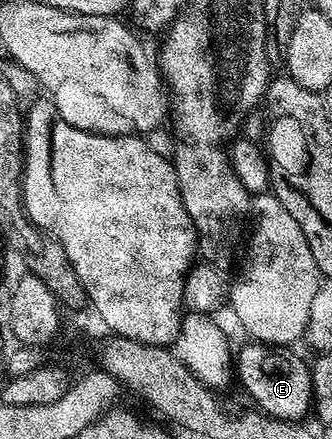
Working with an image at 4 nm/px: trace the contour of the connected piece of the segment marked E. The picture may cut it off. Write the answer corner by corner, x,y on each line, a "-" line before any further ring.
255,340
247,343
249,346
241,348
240,352
234,358
234,374
244,385
244,390
253,398
255,405
259,407
263,413
269,418
281,418
284,422
300,422
304,420
307,414
313,409
312,401
312,372
309,363
303,362
298,355
295,354
295,349
292,348
273,348
271,345

